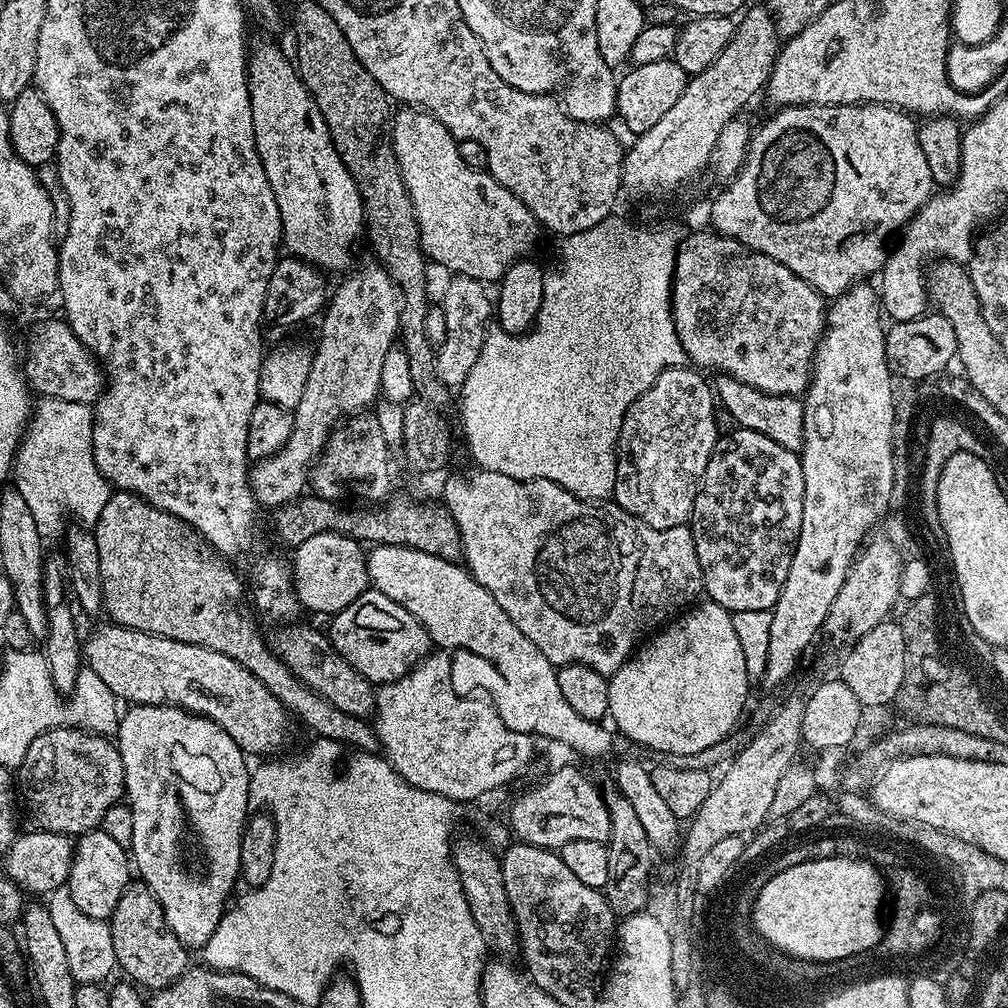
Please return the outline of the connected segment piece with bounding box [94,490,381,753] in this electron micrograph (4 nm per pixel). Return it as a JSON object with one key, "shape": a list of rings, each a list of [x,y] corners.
{"shape":[[[113,491],[106,502],[106,510],[94,525],[96,541],[98,542],[98,558],[102,558],[102,594],[104,595],[104,612],[115,623],[123,628],[133,628],[139,632],[149,632],[162,638],[170,638],[178,642],[190,642],[194,646],[206,646],[210,650],[218,650],[218,654],[226,654],[234,658],[266,690],[278,698],[293,717],[296,716],[310,731],[322,740],[337,740],[349,744],[363,752],[381,751],[380,739],[376,736],[375,727],[365,717],[348,716],[334,702],[322,698],[310,686],[306,686],[276,657],[271,643],[260,633],[256,625],[257,617],[246,599],[246,588],[240,585],[236,572],[229,561],[219,555],[211,544],[205,542],[200,533],[185,526],[176,516],[158,510],[153,504],[147,504],[141,496],[132,492]]]}

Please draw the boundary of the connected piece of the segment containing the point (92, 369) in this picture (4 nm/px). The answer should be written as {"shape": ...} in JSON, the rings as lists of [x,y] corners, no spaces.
{"shape":[[[63,318],[44,320],[32,328],[28,336],[28,357],[23,357],[22,371],[29,389],[41,397],[62,398],[62,402],[95,405],[104,394],[106,377],[95,354],[74,334]]]}

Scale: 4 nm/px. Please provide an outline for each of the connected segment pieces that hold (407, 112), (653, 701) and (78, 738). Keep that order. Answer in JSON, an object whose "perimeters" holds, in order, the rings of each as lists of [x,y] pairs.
{"perimeters":[[[[411,106],[399,110],[401,112],[397,111],[390,120],[391,144],[420,227],[421,250],[433,265],[441,264],[448,274],[469,276],[481,282],[499,281],[515,260],[531,253],[528,251],[536,244],[536,217],[517,196],[503,188],[491,172],[471,168],[462,162],[456,137],[442,126],[442,122],[434,119],[431,112]]],[[[703,603],[689,607],[663,630],[641,643],[608,681],[610,720],[620,727],[622,735],[629,736],[634,743],[644,748],[661,752],[665,757],[670,754],[698,754],[706,750],[706,746],[727,740],[733,735],[735,728],[732,727],[739,722],[744,712],[744,703],[748,700],[750,677],[742,645],[734,631],[732,613],[717,604]]],[[[67,726],[52,728],[30,742],[30,750],[26,750],[26,758],[18,770],[18,792],[23,807],[24,804],[28,807],[28,816],[39,831],[79,838],[86,832],[99,829],[106,810],[125,799],[122,754],[109,737],[99,736],[97,732]]]]}

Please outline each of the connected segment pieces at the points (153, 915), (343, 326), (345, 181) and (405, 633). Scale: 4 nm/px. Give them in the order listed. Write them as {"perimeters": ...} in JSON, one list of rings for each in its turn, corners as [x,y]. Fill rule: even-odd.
{"perimeters":[[[[142,882],[129,883],[118,900],[112,919],[114,954],[119,971],[125,972],[131,983],[144,990],[168,988],[190,967],[189,949],[170,930],[158,898]]],[[[379,262],[371,263],[364,264],[361,268],[353,267],[343,277],[345,280],[337,288],[335,285],[331,293],[322,313],[322,319],[319,321],[320,345],[312,352],[310,378],[306,378],[306,390],[302,390],[302,399],[298,401],[298,406],[292,412],[294,430],[290,430],[290,438],[286,446],[282,446],[282,450],[278,450],[274,455],[264,460],[257,460],[251,465],[248,481],[257,505],[261,509],[283,508],[285,504],[299,500],[305,495],[310,484],[312,465],[319,460],[320,453],[327,446],[328,436],[333,429],[345,418],[363,413],[369,406],[374,405],[381,395],[382,362],[385,361],[386,352],[397,343],[400,330],[401,294],[399,286],[392,280],[384,265]]],[[[276,44],[253,47],[248,54],[248,93],[258,158],[262,158],[262,170],[266,170],[282,218],[283,247],[288,248],[287,251],[297,260],[304,260],[325,273],[343,273],[353,263],[352,247],[366,228],[363,198],[359,196],[358,186],[343,164],[340,153],[334,148],[322,113],[303,84],[289,53],[287,56]]],[[[375,590],[354,598],[350,606],[335,613],[331,620],[332,625],[326,628],[328,639],[338,654],[342,654],[342,658],[373,686],[383,686],[402,678],[434,648],[428,631],[405,608]]]]}

